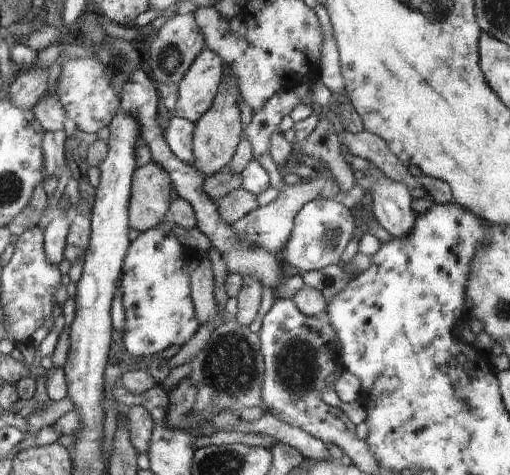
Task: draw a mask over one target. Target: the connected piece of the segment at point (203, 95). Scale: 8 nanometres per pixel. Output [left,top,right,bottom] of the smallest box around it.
[174,49,224,124]

